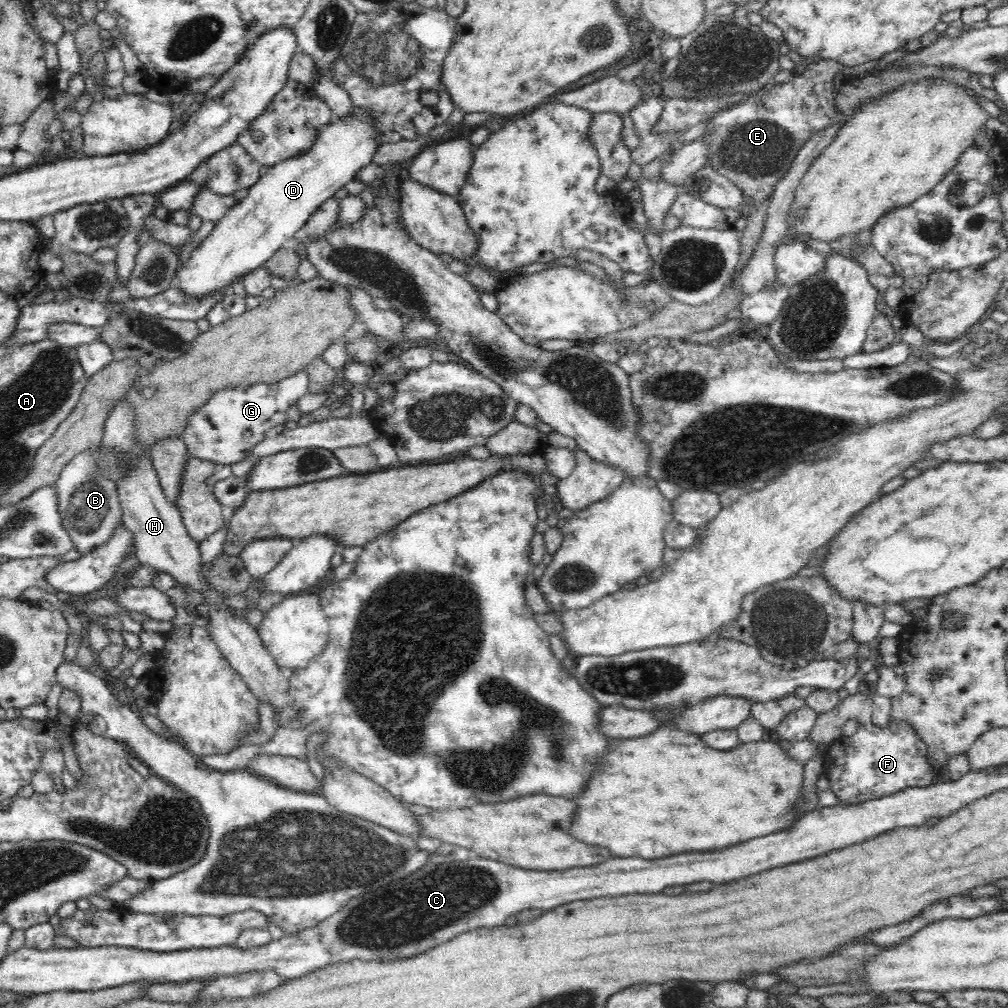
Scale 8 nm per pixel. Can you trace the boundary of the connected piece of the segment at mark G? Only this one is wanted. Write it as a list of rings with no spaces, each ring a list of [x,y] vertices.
[[[306,370],[292,374],[280,382],[256,384],[250,387],[225,389],[212,396],[208,403],[190,418],[184,440],[192,457],[208,460],[219,467],[232,466],[248,458],[252,448],[275,433],[287,422],[286,412],[308,392],[309,374]]]

